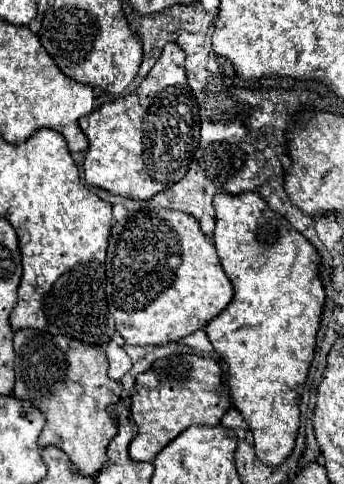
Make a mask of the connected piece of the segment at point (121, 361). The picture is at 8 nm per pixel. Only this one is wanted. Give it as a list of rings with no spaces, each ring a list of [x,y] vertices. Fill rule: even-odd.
[[[113,340],[105,346],[105,354],[107,354],[107,360],[109,360],[109,376],[113,380],[121,380],[121,376],[131,368],[131,360],[129,356],[125,354],[125,350],[121,346],[117,346]]]

